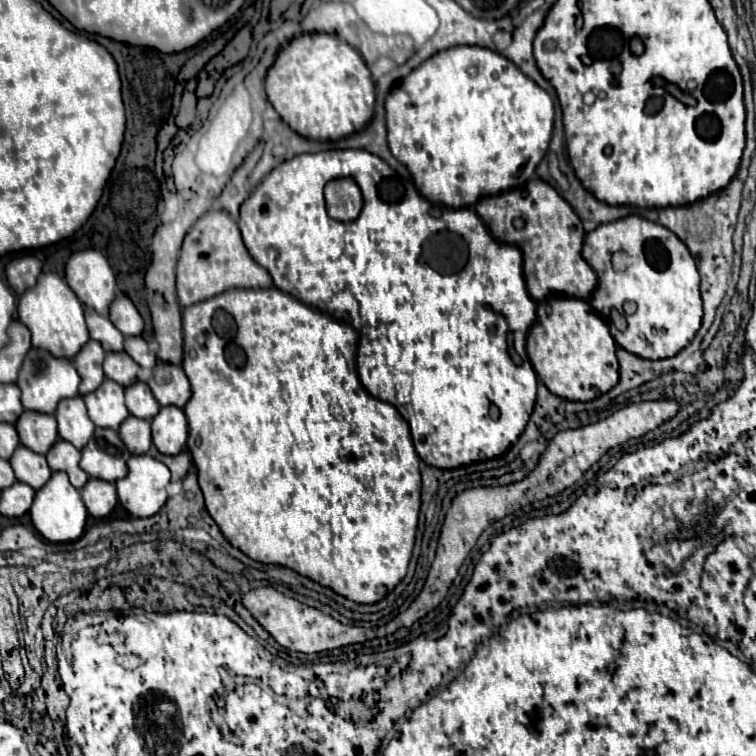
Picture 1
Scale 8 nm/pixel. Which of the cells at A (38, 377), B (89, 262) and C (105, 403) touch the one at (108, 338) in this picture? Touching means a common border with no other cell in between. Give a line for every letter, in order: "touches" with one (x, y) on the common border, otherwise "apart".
A: apart
B: touches (95, 311)
C: apart

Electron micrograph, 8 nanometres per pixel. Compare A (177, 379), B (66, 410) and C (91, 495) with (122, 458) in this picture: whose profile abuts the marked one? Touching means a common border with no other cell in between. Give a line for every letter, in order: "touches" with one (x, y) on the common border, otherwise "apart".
A: apart
B: touches (90, 438)
C: touches (103, 480)

